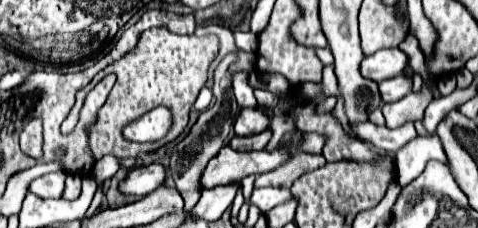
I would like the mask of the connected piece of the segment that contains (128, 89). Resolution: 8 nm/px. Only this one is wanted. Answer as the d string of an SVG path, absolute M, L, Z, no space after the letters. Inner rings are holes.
M151 27L139 37L135 49L143 49L143 51L125 53L120 60L109 64L96 74L91 82L76 94L75 105L71 107L69 115L61 123L61 133L67 135L69 131L73 131L89 91L105 75L117 73L117 83L113 85L105 105L97 111L97 121L93 123L93 127L89 131L89 147L93 151L95 159L101 159L103 155L115 155L119 159L137 157L139 153L155 151L157 147L161 147L161 145L173 141L175 137L179 137L183 133L183 129L187 127L189 111L191 111L191 107L197 99L197 93L201 91L201 87L207 81L207 69L209 69L211 61L217 57L219 41L215 37L175 35L175 33L167 31L165 27ZM157 105L165 105L173 113L173 125L171 125L171 129L169 129L169 133L167 133L162 143L160 141L137 143L123 139L123 135L121 135L123 125L127 125L129 121L141 117L143 113L147 113L149 109L153 109Z

